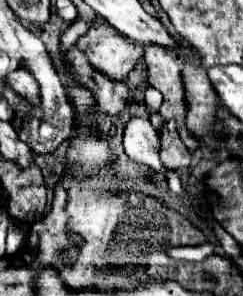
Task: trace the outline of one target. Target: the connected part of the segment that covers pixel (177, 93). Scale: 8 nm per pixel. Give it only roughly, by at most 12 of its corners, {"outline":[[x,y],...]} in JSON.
{"outline":[[145,45],[149,85],[163,93],[161,115],[177,123],[187,149],[183,63],[161,45]]}

